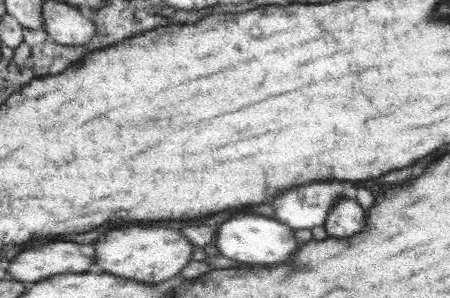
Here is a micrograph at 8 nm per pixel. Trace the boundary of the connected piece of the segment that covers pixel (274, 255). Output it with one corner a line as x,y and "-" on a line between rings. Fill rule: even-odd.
248,210
241,212
239,216
232,214
216,226
213,245
217,247
219,254
244,265
273,266
273,264
283,264
300,246
295,240
293,230
285,223
276,221
271,216
253,215

